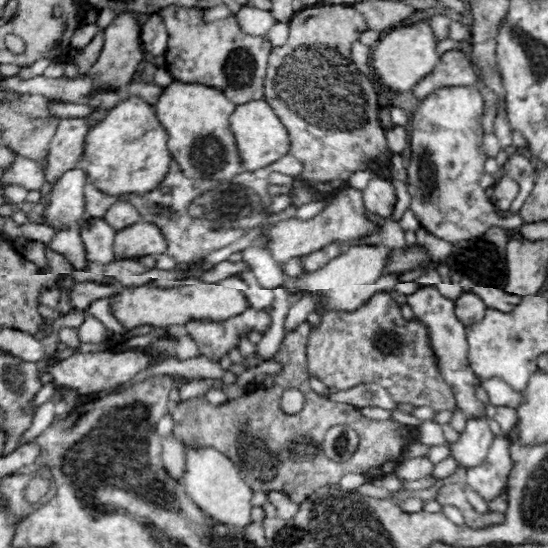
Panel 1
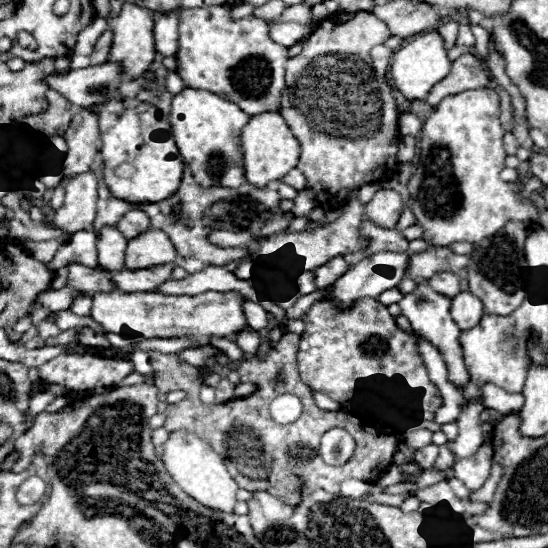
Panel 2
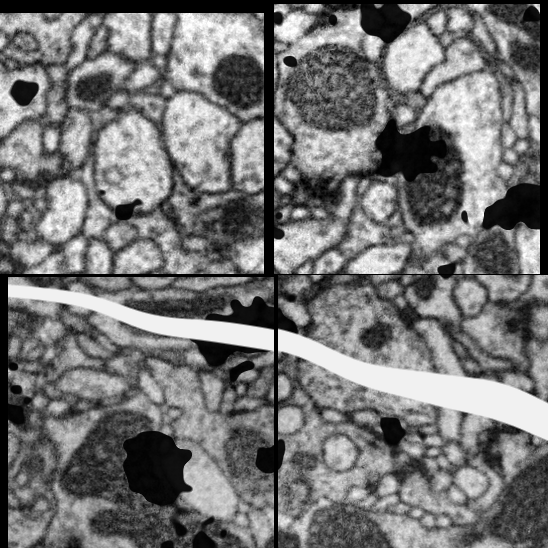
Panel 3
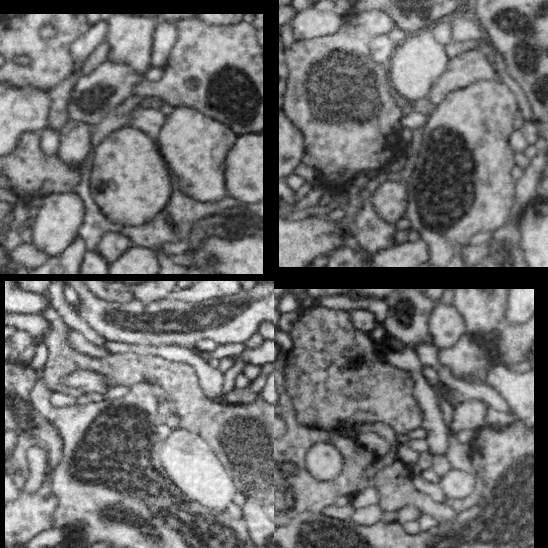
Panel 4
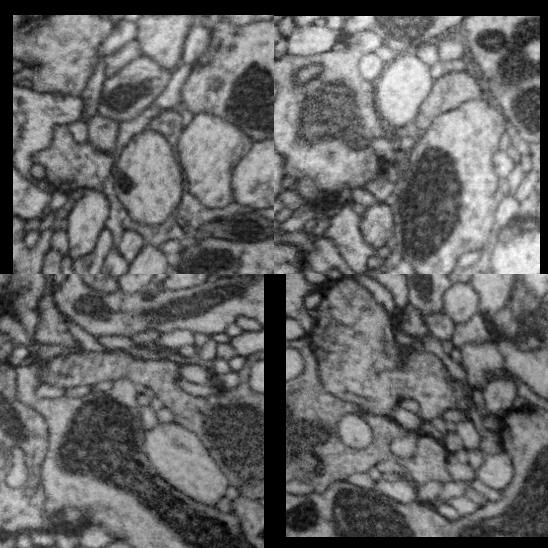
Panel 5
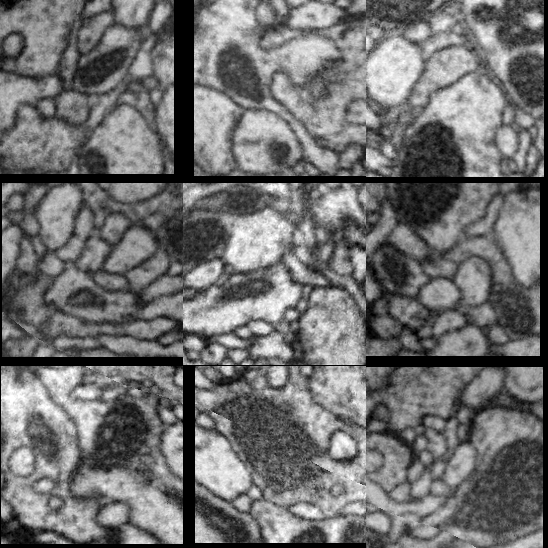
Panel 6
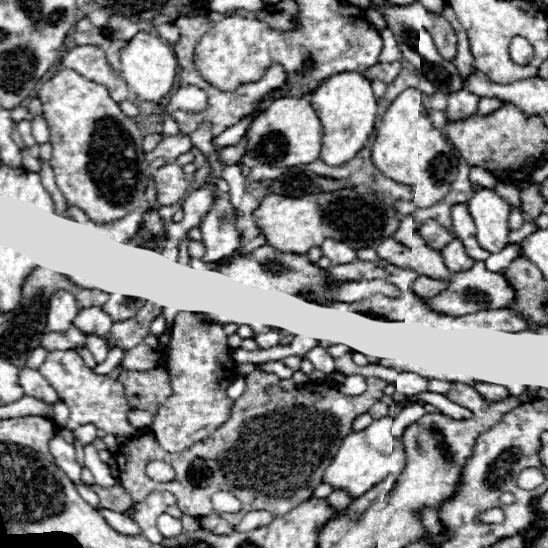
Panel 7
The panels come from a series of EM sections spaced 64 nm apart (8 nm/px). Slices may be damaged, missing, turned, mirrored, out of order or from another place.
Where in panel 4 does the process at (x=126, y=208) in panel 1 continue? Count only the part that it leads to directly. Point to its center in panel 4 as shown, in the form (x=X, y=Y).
(x=113, y=244)

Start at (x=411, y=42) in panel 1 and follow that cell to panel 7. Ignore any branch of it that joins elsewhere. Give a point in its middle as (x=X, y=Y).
(x=148, y=66)

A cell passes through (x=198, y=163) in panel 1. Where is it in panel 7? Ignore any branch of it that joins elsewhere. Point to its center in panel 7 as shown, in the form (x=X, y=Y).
(x=345, y=105)

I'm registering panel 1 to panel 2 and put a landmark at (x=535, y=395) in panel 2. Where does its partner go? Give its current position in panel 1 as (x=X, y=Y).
(x=540, y=393)

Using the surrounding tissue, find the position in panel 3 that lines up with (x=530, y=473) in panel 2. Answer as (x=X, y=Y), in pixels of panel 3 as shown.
(x=530, y=486)

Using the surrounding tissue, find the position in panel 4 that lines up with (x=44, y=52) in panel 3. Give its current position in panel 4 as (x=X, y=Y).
(x=40, y=69)

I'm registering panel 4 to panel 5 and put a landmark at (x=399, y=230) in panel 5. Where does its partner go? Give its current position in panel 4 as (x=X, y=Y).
(x=413, y=206)

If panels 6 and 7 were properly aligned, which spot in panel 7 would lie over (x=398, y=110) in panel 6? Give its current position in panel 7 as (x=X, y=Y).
(x=140, y=101)

